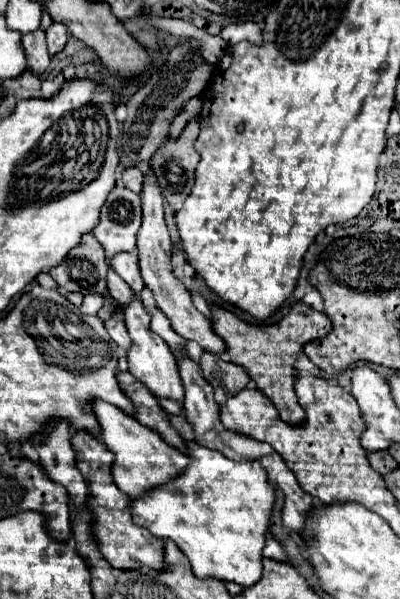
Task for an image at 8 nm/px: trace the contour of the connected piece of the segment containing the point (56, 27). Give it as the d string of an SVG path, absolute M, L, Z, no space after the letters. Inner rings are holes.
M53 23L47 29L47 45L49 45L49 55L63 51L67 45L67 27L61 23Z

